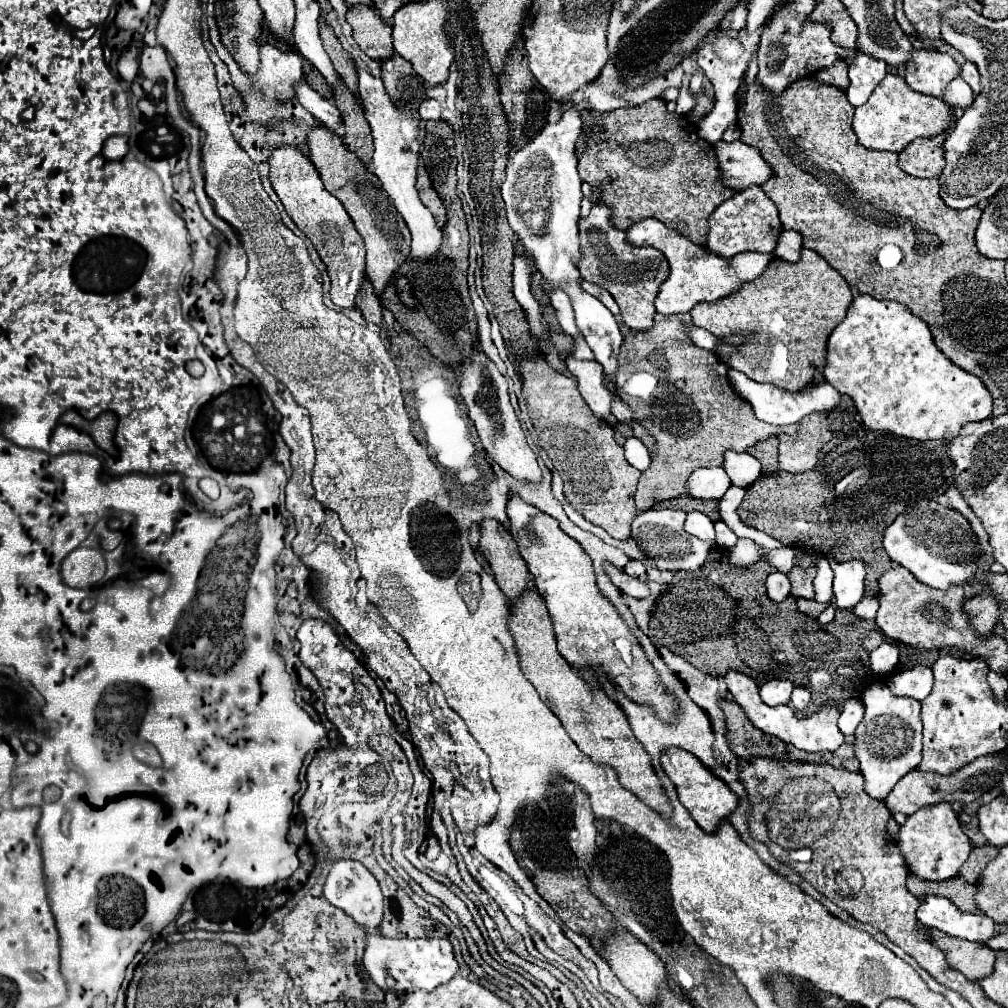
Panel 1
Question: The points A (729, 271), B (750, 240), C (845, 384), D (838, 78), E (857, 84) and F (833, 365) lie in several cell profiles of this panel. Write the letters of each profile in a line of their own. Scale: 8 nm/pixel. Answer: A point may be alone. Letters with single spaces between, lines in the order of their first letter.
A
B
C F
D
E

